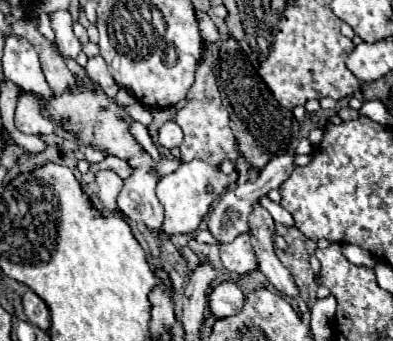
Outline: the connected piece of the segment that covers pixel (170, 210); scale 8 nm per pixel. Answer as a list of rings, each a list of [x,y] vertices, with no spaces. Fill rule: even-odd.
[[[194,159],[190,163],[182,163],[174,173],[166,175],[158,181],[156,195],[164,207],[164,225],[162,231],[166,235],[180,235],[180,233],[194,233],[202,223],[204,215],[208,213],[212,201],[232,183],[232,175],[224,175],[220,169]]]

